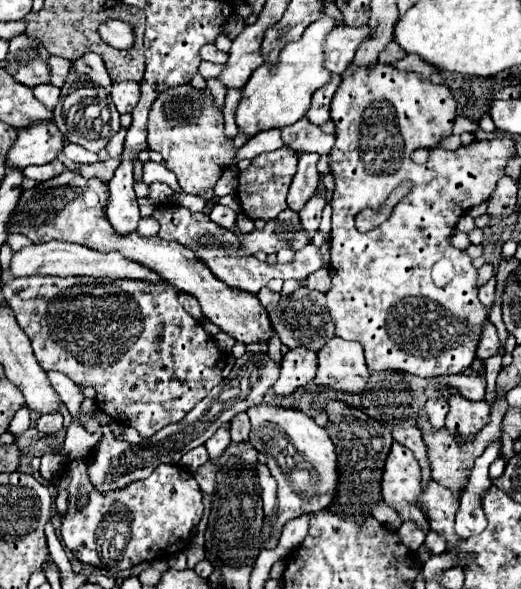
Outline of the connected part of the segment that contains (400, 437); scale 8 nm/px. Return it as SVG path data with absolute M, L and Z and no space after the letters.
M396 427L392 431L392 437L394 437L394 441L398 441L400 445L408 447L414 453L414 457L422 469L422 489L426 489L428 481L432 479L432 475L430 475L432 469L430 469L430 461L428 461L428 453L426 453L426 445L424 445L420 429L418 427L408 427L408 429Z

